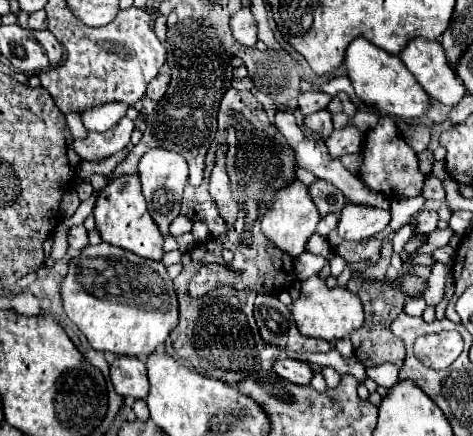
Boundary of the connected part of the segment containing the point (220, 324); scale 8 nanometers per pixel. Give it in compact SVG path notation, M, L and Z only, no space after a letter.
M208 237L204 243L198 243L194 249L182 255L184 269L174 279L174 289L176 289L178 305L180 305L180 317L178 317L178 325L170 333L170 339L178 357L182 357L198 373L220 379L228 385L236 385L238 381L254 375L254 371L272 369L274 359L278 359L282 351L278 347L266 345L266 341L260 337L258 325L254 321L254 297L258 295L256 291L250 291L250 289L238 291L234 287L220 287L204 297L188 295L190 275L196 275L196 271L202 265L224 263L222 249L224 247L220 237L218 239Z

